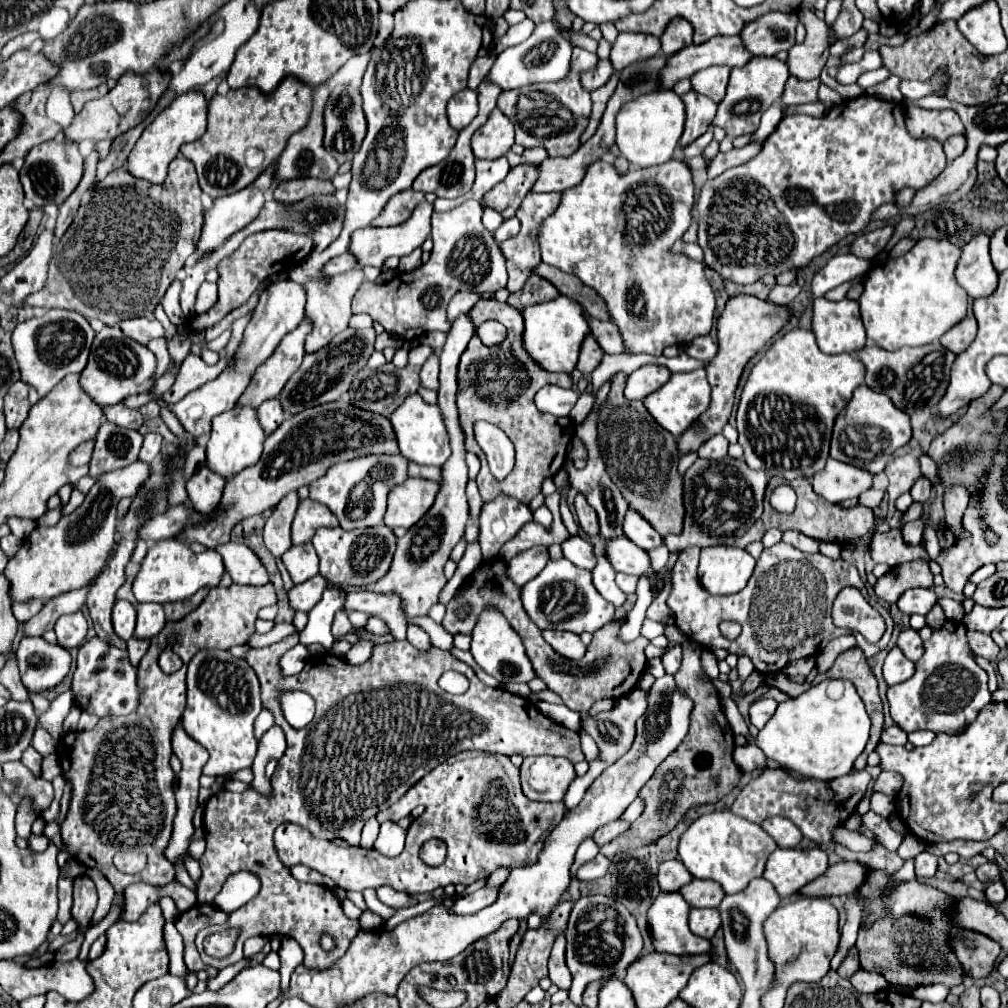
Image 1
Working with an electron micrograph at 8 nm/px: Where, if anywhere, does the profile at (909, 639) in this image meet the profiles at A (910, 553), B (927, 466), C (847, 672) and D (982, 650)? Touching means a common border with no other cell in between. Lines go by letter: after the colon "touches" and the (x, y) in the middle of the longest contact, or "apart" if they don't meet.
A: apart
B: apart
C: apart
D: apart

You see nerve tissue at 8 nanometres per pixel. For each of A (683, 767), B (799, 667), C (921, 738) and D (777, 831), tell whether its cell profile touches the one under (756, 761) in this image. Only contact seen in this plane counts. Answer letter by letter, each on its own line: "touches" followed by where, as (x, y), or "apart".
A: touches (735, 761)
B: apart
C: apart
D: apart

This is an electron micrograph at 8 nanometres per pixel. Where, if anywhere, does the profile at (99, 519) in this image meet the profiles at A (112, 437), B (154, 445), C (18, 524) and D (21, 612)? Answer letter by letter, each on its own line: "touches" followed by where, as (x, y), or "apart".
A: touches (118, 468)
B: touches (144, 461)
C: touches (29, 534)
D: touches (29, 599)

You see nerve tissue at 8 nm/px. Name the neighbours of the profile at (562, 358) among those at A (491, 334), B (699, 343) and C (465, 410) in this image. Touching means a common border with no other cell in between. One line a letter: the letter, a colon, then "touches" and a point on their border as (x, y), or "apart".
A: apart
B: apart
C: touches (530, 358)

